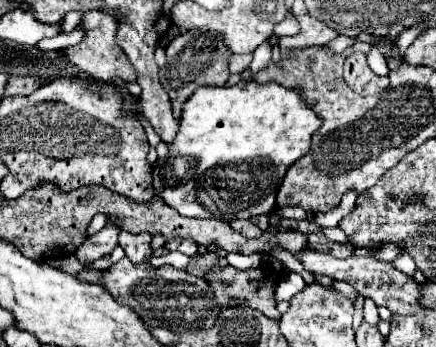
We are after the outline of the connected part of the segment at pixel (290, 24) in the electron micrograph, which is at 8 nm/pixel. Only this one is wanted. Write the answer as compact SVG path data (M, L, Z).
M289 16L287 20L283 20L281 24L277 24L275 26L275 34L281 38L281 36L295 36L295 34L299 34L299 22L293 18L293 16Z

